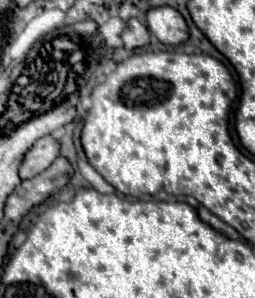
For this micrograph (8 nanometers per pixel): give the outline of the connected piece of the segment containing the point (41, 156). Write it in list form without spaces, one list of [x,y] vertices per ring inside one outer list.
[[[52,135],[38,139],[36,145],[26,153],[26,157],[20,165],[20,177],[22,179],[36,177],[40,171],[44,171],[52,165],[52,161],[58,157],[58,153],[60,153],[58,139],[54,139]]]

